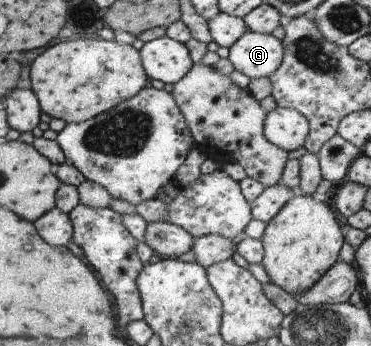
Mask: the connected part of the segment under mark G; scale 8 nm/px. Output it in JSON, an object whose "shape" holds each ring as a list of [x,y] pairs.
{"shape":[[[248,30],[229,47],[228,59],[233,63],[235,71],[256,79],[275,72],[283,57],[282,40],[271,34]]]}

